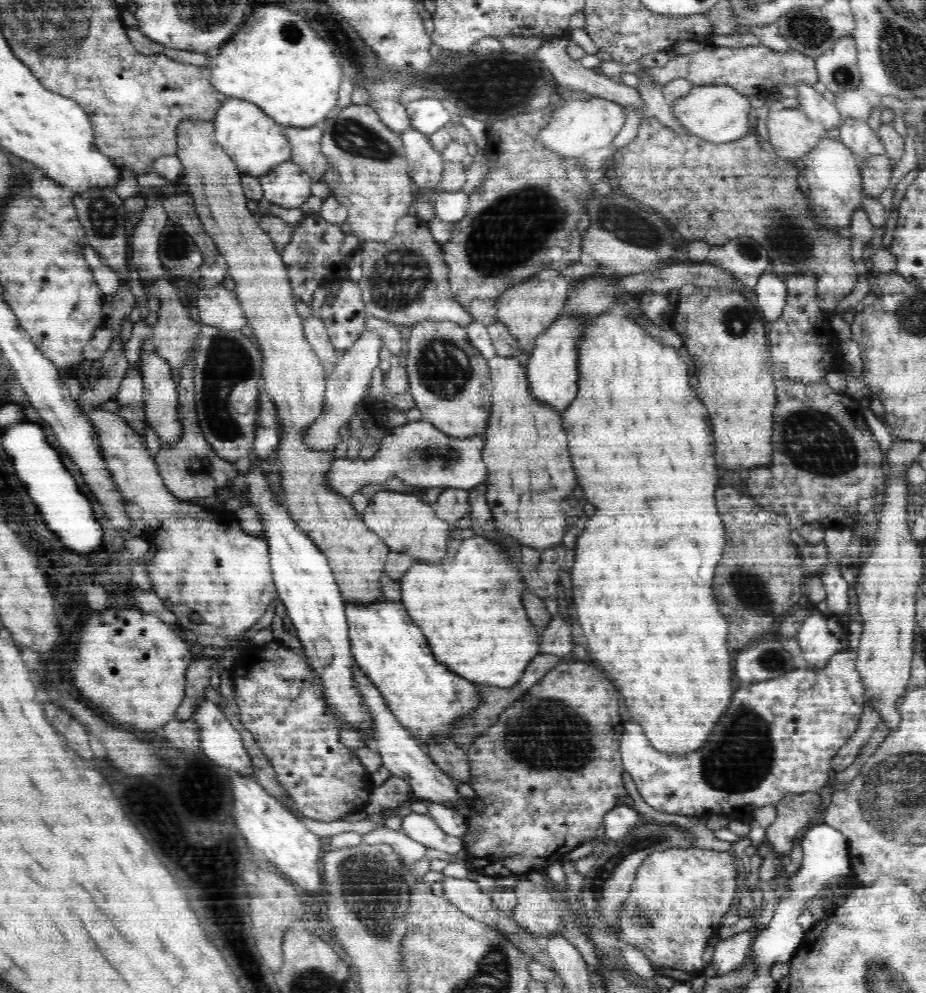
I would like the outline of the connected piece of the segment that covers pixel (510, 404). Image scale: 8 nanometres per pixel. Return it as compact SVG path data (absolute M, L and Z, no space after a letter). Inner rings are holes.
M492 356L488 360L493 385L493 406L488 420L488 426L483 432L485 448L482 451L483 461L487 468L486 501L492 513L496 531L510 536L521 546L530 546L539 552L546 548L563 543L568 532L566 510L560 508L562 500L568 498L574 488L574 470L568 456L568 438L563 429L560 412L553 405L534 397L528 374L524 366L516 358L500 358Z

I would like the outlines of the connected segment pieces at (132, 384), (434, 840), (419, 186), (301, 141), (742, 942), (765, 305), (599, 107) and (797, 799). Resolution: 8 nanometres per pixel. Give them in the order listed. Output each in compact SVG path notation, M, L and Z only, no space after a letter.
M137 362L136 367L128 368L120 386L118 386L118 392L116 392L116 398L114 401L120 403L120 408L116 410L116 413L124 419L124 423L128 427L132 427L142 440L145 438L145 406L144 406L144 385L143 385L143 372L141 371L141 362Z
M414 812L407 814L402 819L400 830L412 840L425 844L427 848L435 848L448 854L456 854L464 848L461 837L450 836L440 830L436 821L429 814Z
M410 127L400 134L404 156L409 165L408 174L417 190L438 190L443 173L441 152L453 141L448 129L442 127L431 135L425 135Z
M288 127L284 135L292 147L291 161L313 180L322 180L329 166L321 152L323 131L314 127Z
M748 930L727 939L719 940L713 952L713 959L702 972L709 977L725 976L748 961L755 932Z
M769 264L759 276L757 285L752 291L756 306L768 325L778 320L786 307L788 288L785 284L786 279L774 273L774 265Z
M594 97L590 101L567 100L566 102L563 102L561 98L558 103L550 103L550 105L556 105L558 110L554 112L552 122L546 128L542 128L542 132L538 134L538 144L544 145L544 147L550 148L550 150L555 150L558 154L562 154L562 157L588 156L590 148L598 150L609 146L615 136L622 130L625 123L626 108L616 101L608 101L602 97Z
M790 792L775 806L777 817L765 832L766 842L780 854L790 853L802 828L820 808L819 792Z

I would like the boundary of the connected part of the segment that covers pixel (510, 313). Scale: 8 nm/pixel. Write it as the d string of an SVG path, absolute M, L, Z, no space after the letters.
M548 268L508 288L497 298L497 320L508 328L510 336L518 340L518 348L523 351L524 357L528 357L538 336L542 335L543 330L564 310L569 288L568 280L560 271Z

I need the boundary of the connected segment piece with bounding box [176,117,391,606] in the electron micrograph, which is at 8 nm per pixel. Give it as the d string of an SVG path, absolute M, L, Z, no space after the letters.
M184 117L178 124L176 136L178 147L176 156L184 166L181 181L188 185L187 194L193 198L203 229L215 242L228 265L227 276L230 276L235 284L233 292L245 311L247 325L253 328L252 338L257 341L261 349L263 391L269 394L271 401L277 408L277 417L281 424L282 442L278 446L277 458L278 462L282 464L282 470L279 471L279 474L281 474L281 486L285 494L285 507L297 523L299 531L303 532L306 538L310 539L310 542L326 556L329 568L341 589L341 595L345 602L355 604L355 606L378 604L384 600L379 582L380 576L385 572L386 560L391 550L378 534L366 527L362 518L353 508L350 499L335 495L334 491L326 486L326 472L330 470L333 462L333 451L309 450L301 442L303 430L308 425L314 424L315 418L322 412L324 392L326 392L325 377L328 369L316 356L305 337L304 319L298 315L295 308L297 299L292 293L286 264L284 264L281 254L275 249L270 235L259 227L258 216L251 213L246 207L248 199L241 185L242 172L226 155L221 145L217 144L212 121Z

